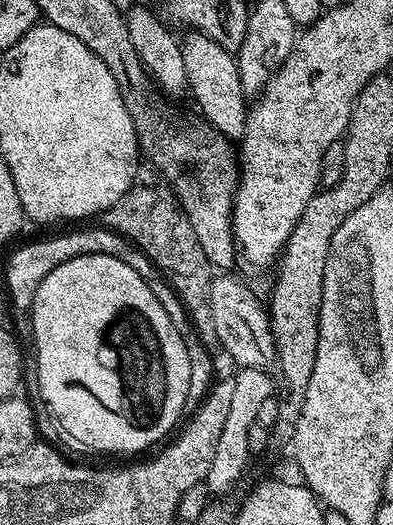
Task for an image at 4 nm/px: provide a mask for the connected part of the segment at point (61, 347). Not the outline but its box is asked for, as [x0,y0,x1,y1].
[34,254,190,454]

